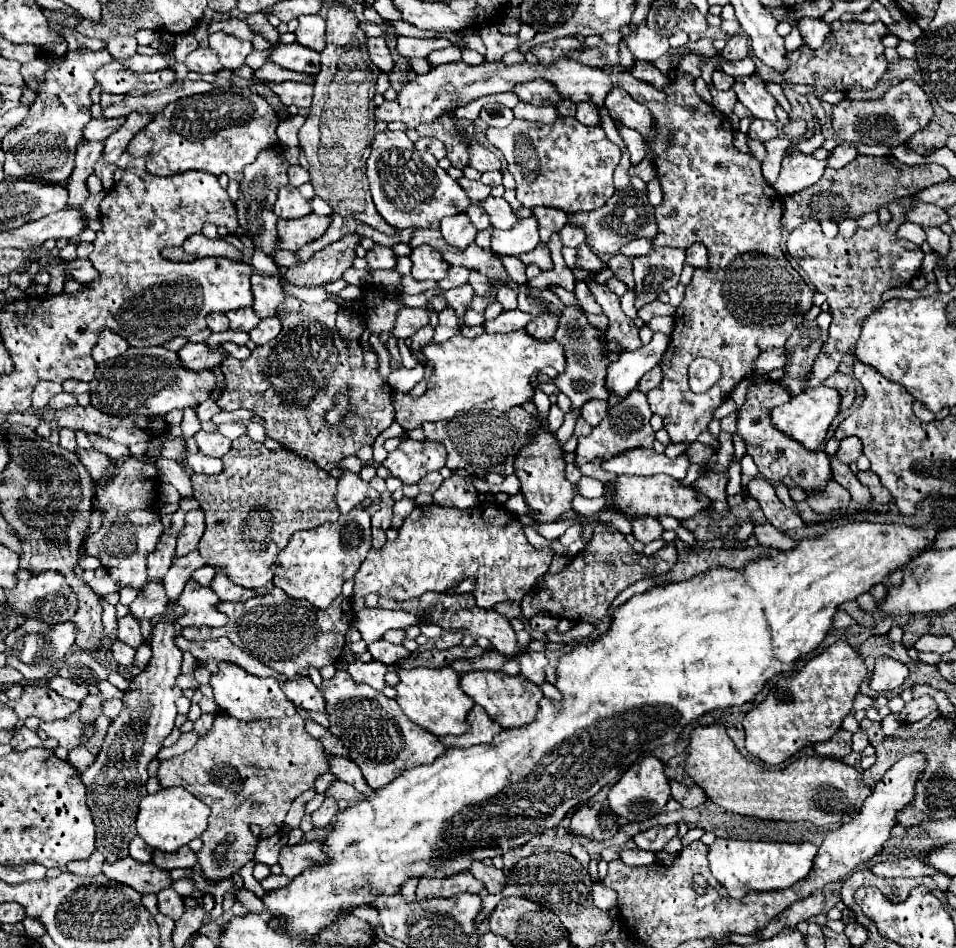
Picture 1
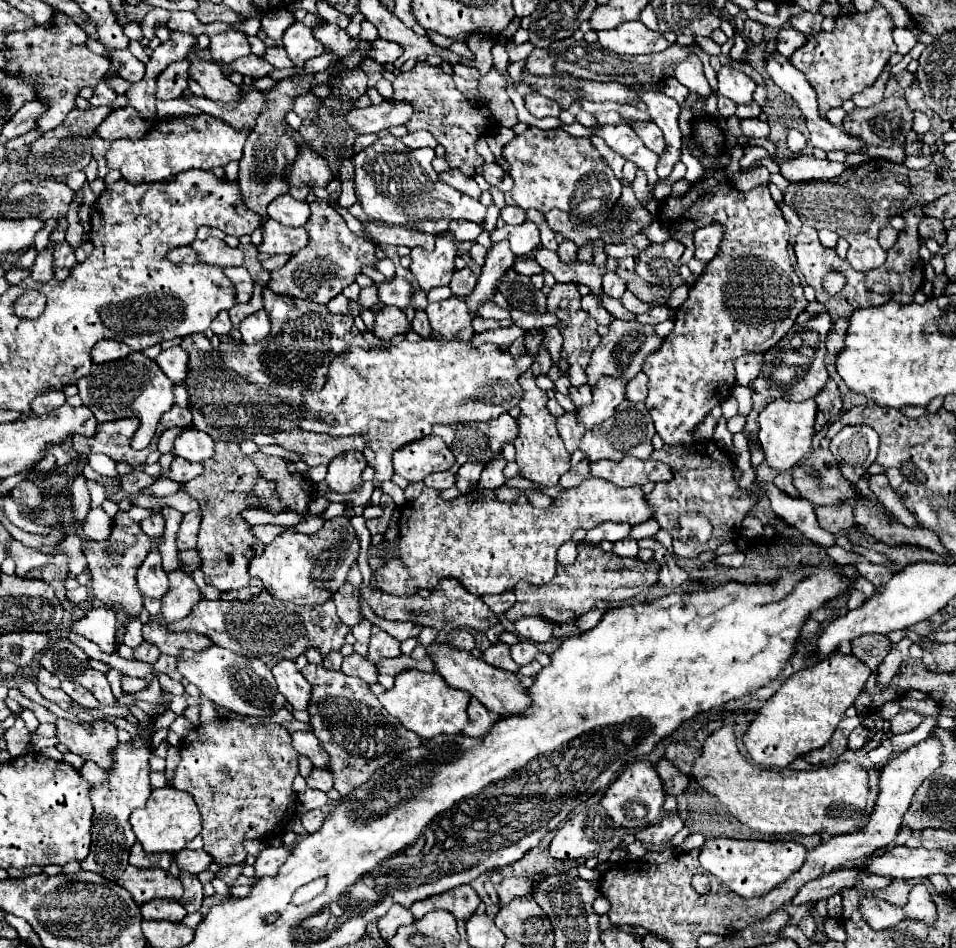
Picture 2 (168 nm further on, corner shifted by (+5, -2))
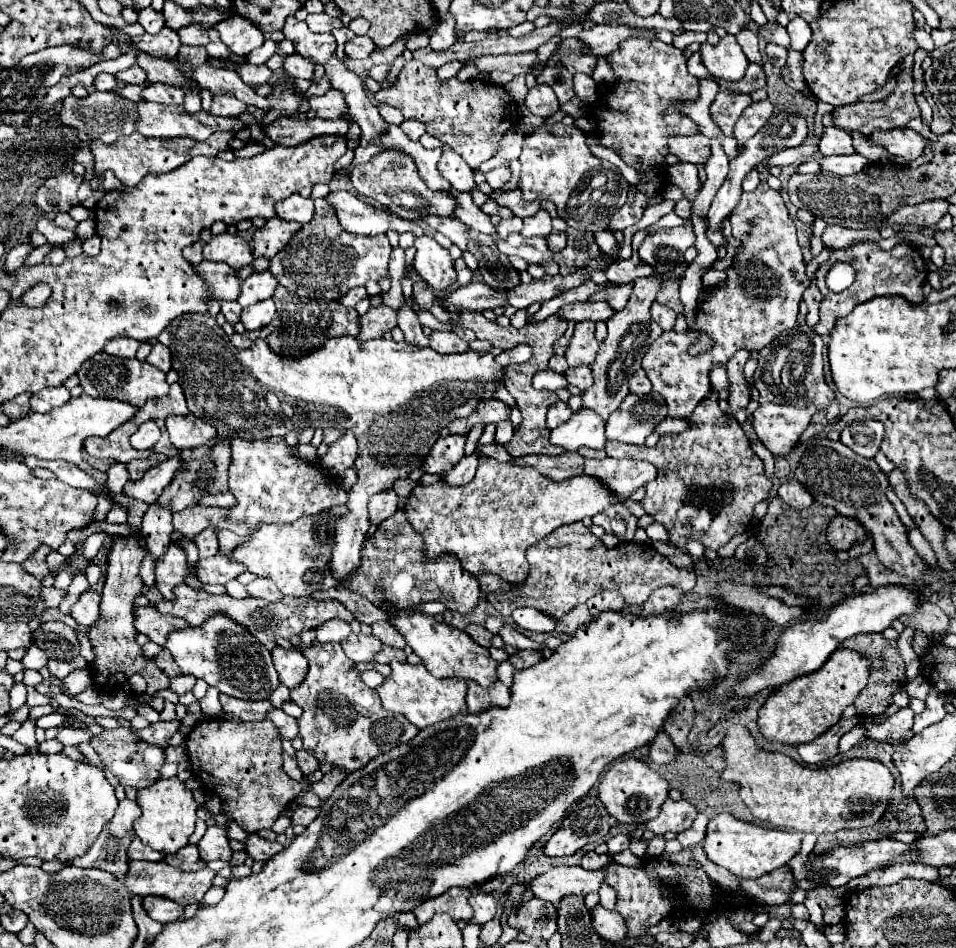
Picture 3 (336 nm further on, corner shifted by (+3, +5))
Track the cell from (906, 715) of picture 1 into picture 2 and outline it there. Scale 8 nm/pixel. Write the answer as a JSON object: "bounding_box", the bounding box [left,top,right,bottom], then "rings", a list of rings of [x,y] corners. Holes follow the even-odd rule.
{"bounding_box":[891,709,921,735],"rings":[[[901,709],[893,719],[891,719],[891,733],[899,735],[899,733],[907,733],[907,731],[913,731],[915,727],[919,727],[921,723],[921,715],[915,713],[915,711],[907,711],[907,709]]]}

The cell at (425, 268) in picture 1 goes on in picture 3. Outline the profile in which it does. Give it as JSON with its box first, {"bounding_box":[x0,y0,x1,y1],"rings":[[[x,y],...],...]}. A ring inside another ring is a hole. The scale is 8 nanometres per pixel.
{"bounding_box":[413,238,455,292],"rings":[[[415,238],[415,262],[413,268],[435,292],[445,292],[455,284],[455,268],[449,250],[437,244],[433,238]],[[417,256],[421,262],[417,262]]]}

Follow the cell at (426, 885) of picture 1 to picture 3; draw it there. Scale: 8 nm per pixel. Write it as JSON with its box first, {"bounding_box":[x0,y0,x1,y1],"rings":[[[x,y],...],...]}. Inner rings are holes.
{"bounding_box":[413,888,473,924],"rings":[[[455,888],[455,890],[449,890],[447,894],[425,900],[421,906],[417,906],[413,910],[413,914],[417,916],[419,924],[429,922],[433,918],[433,914],[437,914],[437,912],[447,912],[453,920],[469,920],[473,914],[473,908],[469,906],[471,896],[473,896],[471,890]]]}

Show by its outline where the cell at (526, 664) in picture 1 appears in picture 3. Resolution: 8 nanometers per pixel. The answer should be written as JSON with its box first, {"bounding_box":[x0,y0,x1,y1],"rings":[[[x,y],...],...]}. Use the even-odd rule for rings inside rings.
{"bounding_box":[499,622,539,650],"rings":[[[509,622],[501,628],[501,632],[499,632],[499,636],[503,638],[503,642],[505,644],[509,644],[509,646],[513,646],[513,648],[517,648],[517,650],[527,650],[527,648],[531,648],[531,650],[535,650],[539,644],[537,642],[533,642],[531,638],[527,638],[527,636],[523,636],[519,630],[515,630]]]}

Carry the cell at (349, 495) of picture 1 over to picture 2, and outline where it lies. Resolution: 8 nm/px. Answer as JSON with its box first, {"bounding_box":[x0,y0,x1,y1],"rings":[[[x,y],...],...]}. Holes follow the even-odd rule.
{"bounding_box":[327,451,367,493],"rings":[[[359,451],[341,453],[329,463],[327,483],[331,491],[337,493],[351,493],[361,485],[361,471],[367,467],[365,457]]]}

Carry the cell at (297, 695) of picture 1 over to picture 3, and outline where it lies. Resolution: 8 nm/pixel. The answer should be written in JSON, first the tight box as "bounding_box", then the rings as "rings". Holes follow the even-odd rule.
{"bounding_box":[271,646,307,690],"rings":[[[277,646],[271,654],[273,654],[273,664],[275,664],[275,670],[279,674],[281,684],[285,684],[289,690],[297,688],[307,674],[305,656],[295,648],[285,650],[281,646]]]}

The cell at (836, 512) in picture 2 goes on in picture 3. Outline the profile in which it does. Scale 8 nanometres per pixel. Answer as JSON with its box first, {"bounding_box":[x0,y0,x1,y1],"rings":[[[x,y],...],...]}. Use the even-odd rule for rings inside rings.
{"bounding_box":[827,514,867,550],"rings":[[[837,514],[827,528],[827,542],[835,550],[849,550],[853,542],[865,536],[867,536],[867,530],[863,528],[863,524],[859,524],[855,518],[847,518],[841,514]]]}

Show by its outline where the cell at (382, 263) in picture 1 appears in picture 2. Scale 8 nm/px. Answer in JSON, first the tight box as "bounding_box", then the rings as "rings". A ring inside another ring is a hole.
{"bounding_box":[375,277,415,323],"rings":[[[397,277],[395,281],[375,283],[375,285],[379,289],[379,299],[385,305],[399,307],[407,315],[407,321],[411,323],[413,315],[415,315],[415,309],[411,305],[411,285],[409,285],[409,281],[405,281],[403,277]]]}

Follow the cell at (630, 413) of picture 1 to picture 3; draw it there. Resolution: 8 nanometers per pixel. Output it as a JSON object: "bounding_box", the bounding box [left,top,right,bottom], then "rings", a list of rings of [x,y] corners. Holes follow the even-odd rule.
{"bounding_box":[607,394,665,446],"rings":[[[629,394],[621,406],[607,420],[607,438],[643,446],[645,438],[665,418],[663,400],[655,400],[651,394]]]}

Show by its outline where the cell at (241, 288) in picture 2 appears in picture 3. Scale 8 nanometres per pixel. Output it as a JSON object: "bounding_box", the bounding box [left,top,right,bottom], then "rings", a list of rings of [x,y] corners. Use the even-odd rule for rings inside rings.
{"bounding_box":[195,260,241,300],"rings":[[[203,260],[199,266],[195,266],[207,282],[211,282],[211,294],[215,294],[215,300],[237,300],[241,294],[241,278],[239,272],[223,262],[207,262]]]}

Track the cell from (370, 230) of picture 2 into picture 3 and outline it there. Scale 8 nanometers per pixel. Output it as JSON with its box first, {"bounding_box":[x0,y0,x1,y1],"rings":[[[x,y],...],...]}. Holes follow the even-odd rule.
{"bounding_box":[329,192,403,236],"rings":[[[331,192],[329,196],[331,206],[337,210],[337,218],[347,232],[361,234],[361,236],[381,236],[389,230],[403,230],[403,220],[395,214],[387,214],[383,208],[363,202],[361,198],[349,192]]]}

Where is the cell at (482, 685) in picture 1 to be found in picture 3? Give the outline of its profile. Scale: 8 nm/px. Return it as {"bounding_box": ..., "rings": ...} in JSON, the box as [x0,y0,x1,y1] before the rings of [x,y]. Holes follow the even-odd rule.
{"bounding_box":[393,614,499,688],"rings":[[[401,614],[393,626],[403,634],[407,644],[423,660],[423,664],[435,678],[455,676],[455,678],[463,678],[463,680],[473,680],[483,688],[495,686],[499,662],[493,660],[491,654],[483,646],[473,642],[463,630],[437,622],[433,616],[427,616],[427,614]]]}

